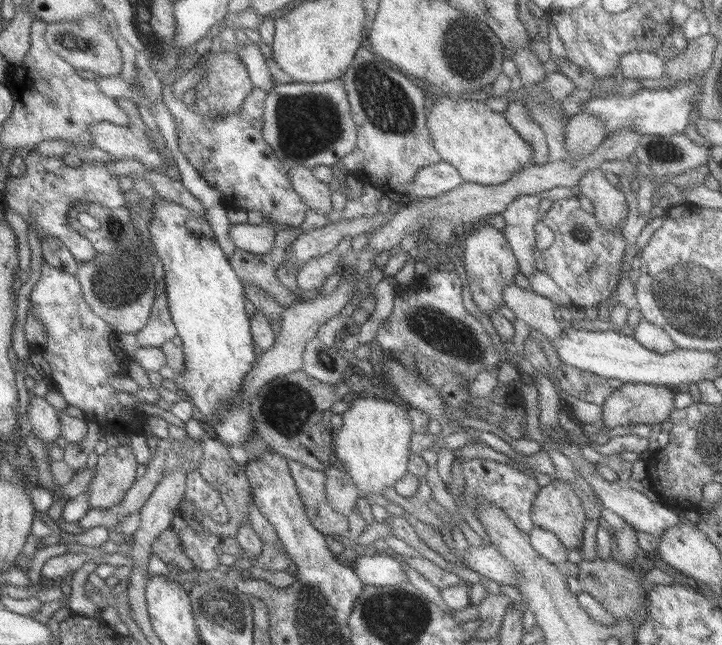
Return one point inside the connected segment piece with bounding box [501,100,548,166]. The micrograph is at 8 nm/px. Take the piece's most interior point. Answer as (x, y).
(516, 114)

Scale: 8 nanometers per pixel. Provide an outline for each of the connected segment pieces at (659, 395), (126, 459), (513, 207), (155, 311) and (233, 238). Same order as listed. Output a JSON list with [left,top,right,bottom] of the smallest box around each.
[[600,383,674,428],[88,447,137,509],[500,194,540,277],[137,293,176,348],[227,223,275,255]]

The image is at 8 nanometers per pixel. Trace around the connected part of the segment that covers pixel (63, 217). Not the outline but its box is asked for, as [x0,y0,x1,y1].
[2,150,127,262]

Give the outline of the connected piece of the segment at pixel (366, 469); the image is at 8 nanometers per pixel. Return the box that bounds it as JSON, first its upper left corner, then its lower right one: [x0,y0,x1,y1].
[332,394,411,500]

